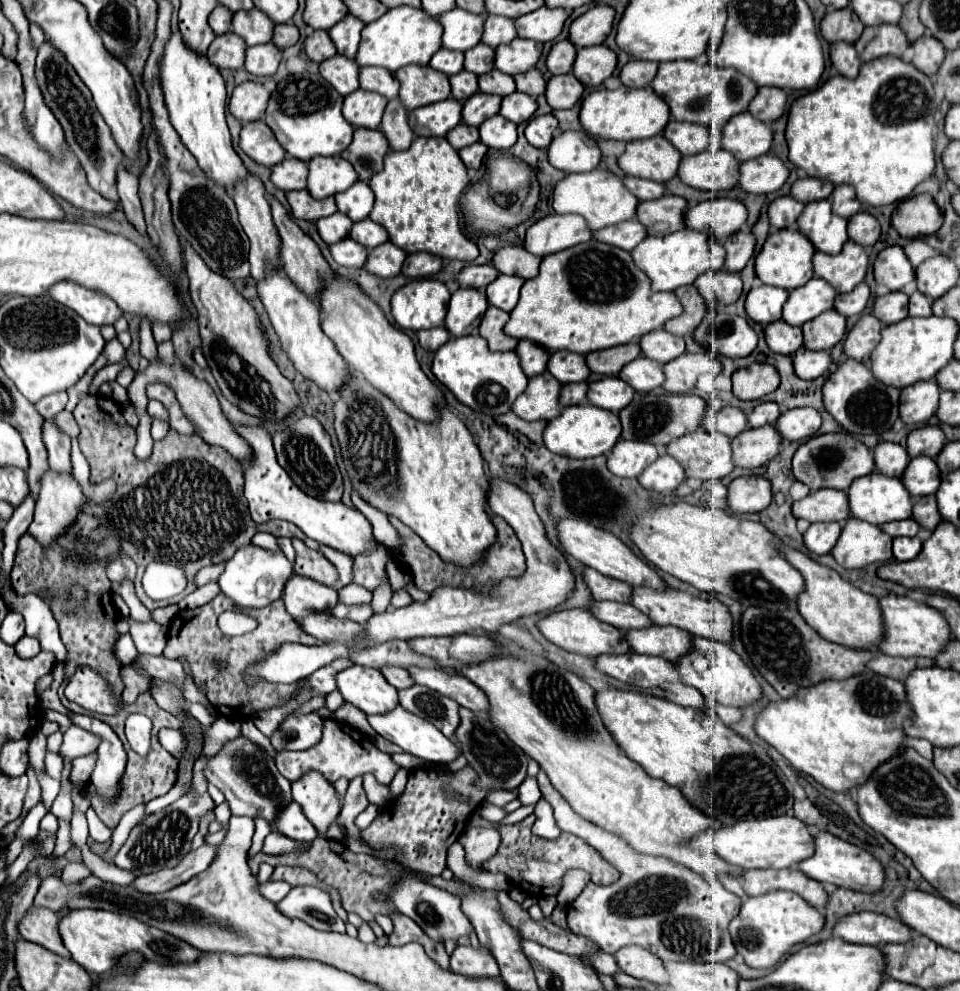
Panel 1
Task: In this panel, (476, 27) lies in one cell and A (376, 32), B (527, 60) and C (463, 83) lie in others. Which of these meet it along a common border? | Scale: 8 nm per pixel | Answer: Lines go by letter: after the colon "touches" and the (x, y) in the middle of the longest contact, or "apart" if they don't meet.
A: touches (441, 31)
B: apart
C: apart

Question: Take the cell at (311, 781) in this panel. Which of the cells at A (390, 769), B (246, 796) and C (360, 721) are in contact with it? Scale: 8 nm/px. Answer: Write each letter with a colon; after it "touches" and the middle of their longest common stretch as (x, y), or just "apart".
A: touches (316, 771)
B: touches (291, 792)
C: apart

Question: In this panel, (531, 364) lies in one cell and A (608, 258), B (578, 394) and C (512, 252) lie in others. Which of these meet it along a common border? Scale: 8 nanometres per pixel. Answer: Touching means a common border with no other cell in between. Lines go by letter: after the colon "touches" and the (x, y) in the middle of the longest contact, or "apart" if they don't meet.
A: touches (536, 343)
B: apart
C: apart

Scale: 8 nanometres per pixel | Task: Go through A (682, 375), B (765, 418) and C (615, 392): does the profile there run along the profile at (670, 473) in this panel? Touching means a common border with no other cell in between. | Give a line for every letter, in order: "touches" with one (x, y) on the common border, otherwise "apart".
A: apart
B: apart
C: apart

